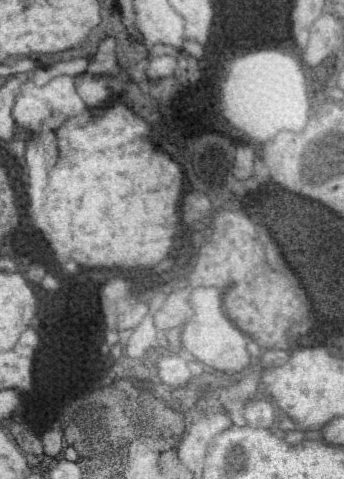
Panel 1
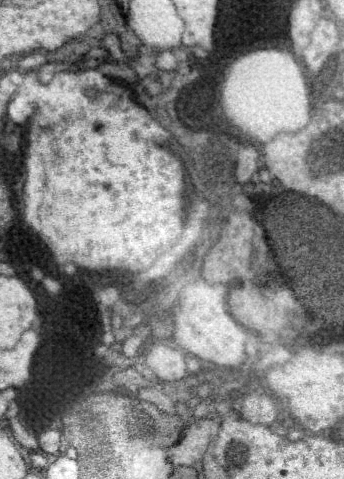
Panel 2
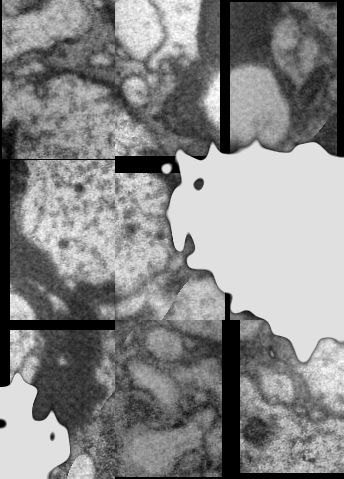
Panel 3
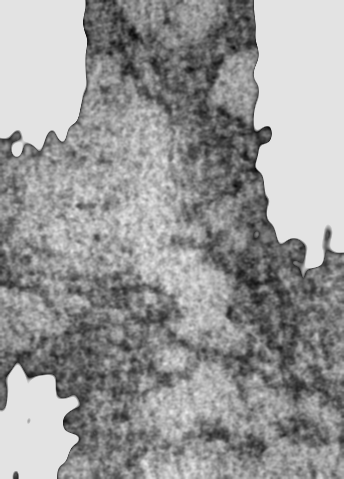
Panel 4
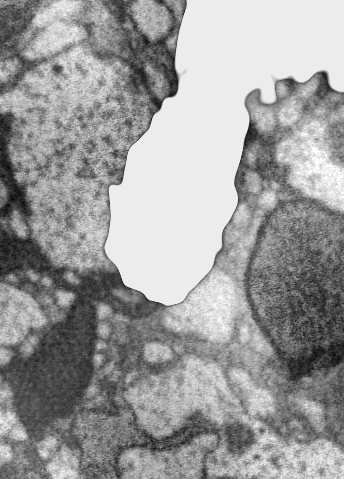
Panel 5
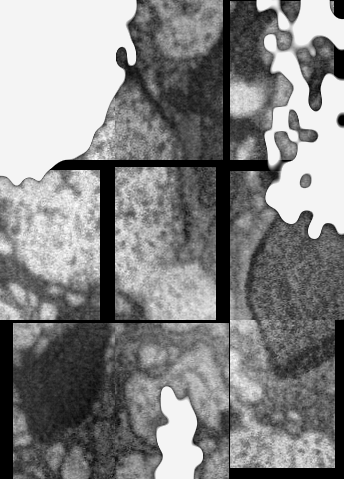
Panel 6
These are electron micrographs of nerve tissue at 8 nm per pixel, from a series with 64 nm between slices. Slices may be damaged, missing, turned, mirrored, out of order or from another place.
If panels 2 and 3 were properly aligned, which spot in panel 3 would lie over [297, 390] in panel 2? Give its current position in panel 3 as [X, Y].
[316, 372]

